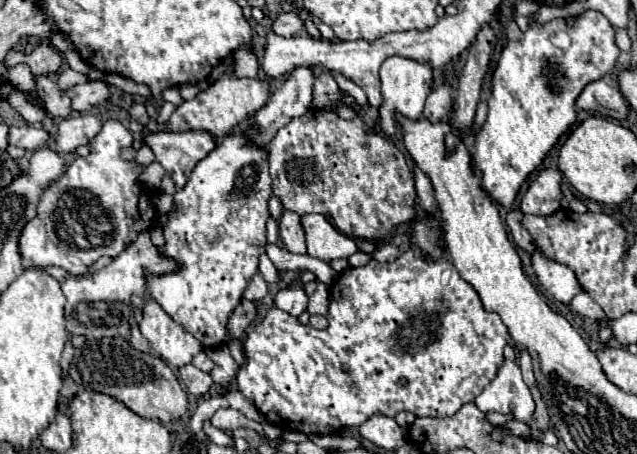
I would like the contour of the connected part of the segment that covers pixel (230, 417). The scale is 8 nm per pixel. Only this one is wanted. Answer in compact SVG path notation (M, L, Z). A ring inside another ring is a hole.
M232 407L218 409L218 411L212 415L210 421L212 421L212 425L218 427L218 429L230 429L230 431L236 431L236 429L244 427L244 429L254 429L254 431L258 431L260 435L264 433L260 423L250 421L248 417L244 417L240 411L236 411L236 409L232 409Z

